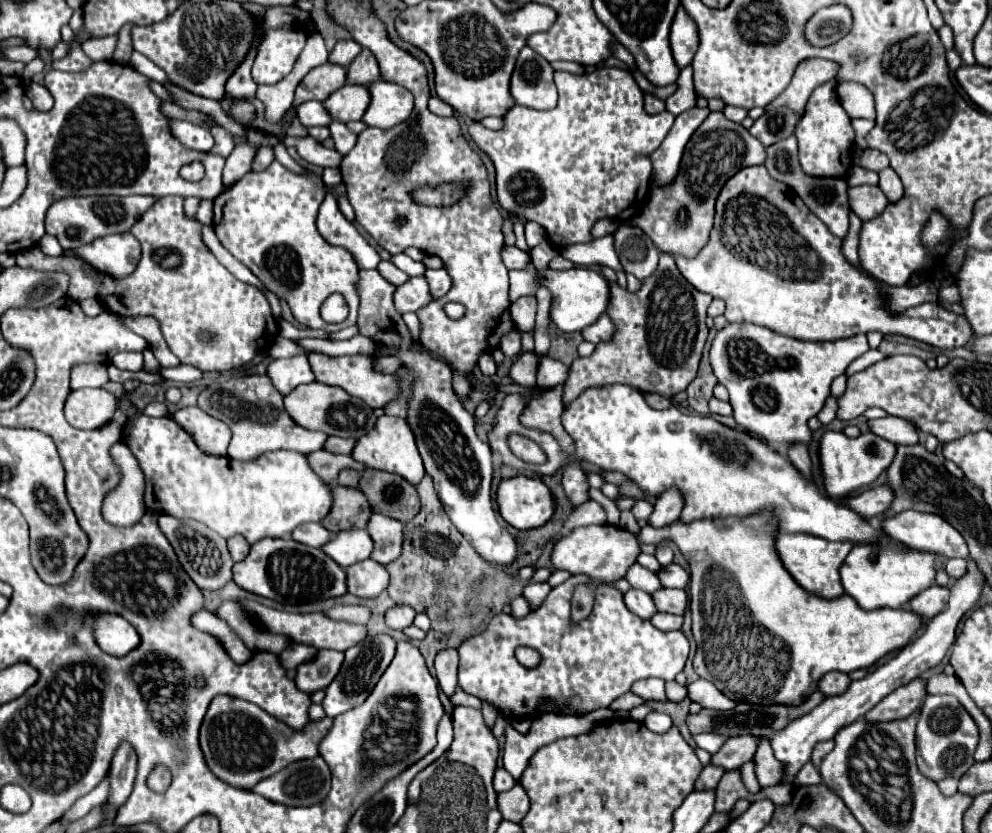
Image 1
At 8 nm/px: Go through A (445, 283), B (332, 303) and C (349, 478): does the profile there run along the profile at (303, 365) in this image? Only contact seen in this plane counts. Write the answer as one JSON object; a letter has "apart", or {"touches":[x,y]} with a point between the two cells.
{"A":"apart","B":"apart","C":"apart"}

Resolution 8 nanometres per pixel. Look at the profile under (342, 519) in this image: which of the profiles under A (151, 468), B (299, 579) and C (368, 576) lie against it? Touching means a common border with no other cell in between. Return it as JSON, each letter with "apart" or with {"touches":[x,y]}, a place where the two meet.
{"A":{"touches":[331,504]},"B":"apart","C":"apart"}

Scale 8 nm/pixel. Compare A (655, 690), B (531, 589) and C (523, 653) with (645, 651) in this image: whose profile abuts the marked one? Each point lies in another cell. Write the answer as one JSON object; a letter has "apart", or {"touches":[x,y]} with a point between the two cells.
{"A":{"touches":[647,677]},"B":{"touches":[543,600]},"C":{"touches":[529,647]}}

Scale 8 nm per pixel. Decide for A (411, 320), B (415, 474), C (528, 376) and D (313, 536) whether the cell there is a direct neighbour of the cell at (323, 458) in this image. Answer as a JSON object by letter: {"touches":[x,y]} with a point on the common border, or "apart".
{"A":"apart","B":{"touches":[359,461]},"C":"apart","D":"apart"}

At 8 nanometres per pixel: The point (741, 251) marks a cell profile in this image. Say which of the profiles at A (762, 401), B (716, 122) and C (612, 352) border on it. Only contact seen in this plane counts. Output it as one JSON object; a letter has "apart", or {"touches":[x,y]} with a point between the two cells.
{"A":{"touches":[795,337]},"B":{"touches":[714,211]},"C":{"touches":[688,281]}}

